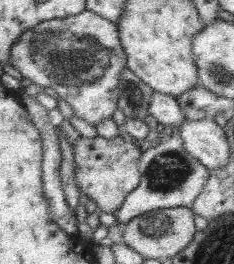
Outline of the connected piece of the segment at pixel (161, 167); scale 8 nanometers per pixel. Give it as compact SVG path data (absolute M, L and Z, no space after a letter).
M177 129L165 141L150 144L138 158L140 180L135 190L123 199L121 206L112 212L117 222L126 223L130 218L155 209L174 209L190 207L193 199L200 194L209 178L209 170L184 151Z

